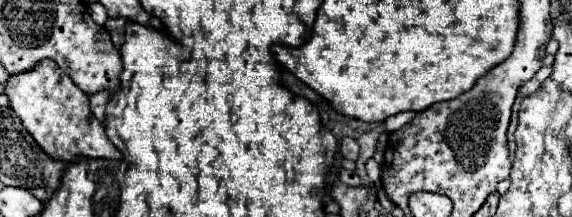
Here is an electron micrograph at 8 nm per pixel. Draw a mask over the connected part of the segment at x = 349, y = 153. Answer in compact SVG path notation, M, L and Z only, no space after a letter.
M344 137L344 139L340 141L338 151L342 153L342 157L356 161L356 159L358 159L358 143L356 143L356 139L352 139L352 137Z

